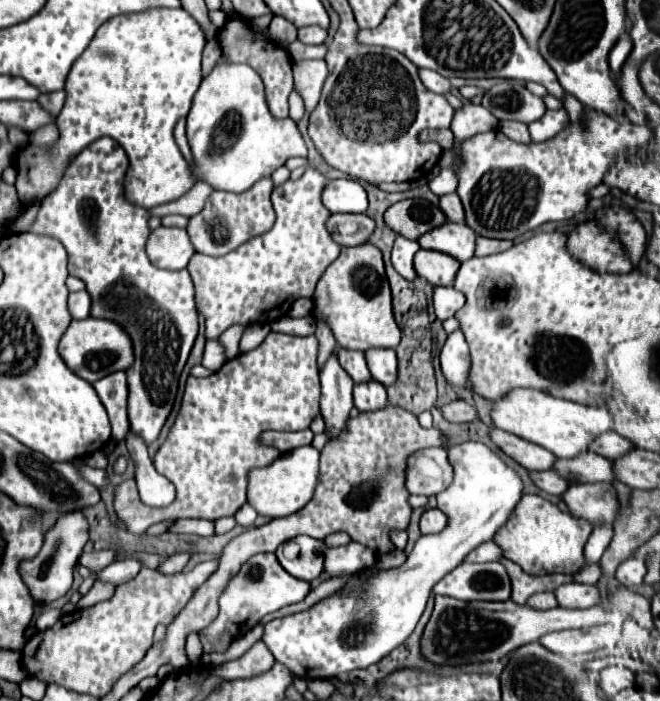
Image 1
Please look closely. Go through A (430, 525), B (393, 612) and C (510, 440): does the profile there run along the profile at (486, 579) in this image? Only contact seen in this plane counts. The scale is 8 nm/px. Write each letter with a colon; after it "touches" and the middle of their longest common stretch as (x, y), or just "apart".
A: apart
B: touches (446, 574)
C: apart

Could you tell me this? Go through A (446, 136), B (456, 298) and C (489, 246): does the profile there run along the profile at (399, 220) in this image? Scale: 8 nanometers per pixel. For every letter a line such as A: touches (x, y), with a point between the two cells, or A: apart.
A: apart
B: apart
C: apart

